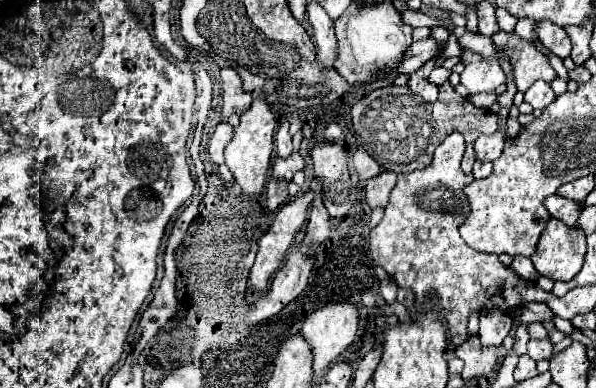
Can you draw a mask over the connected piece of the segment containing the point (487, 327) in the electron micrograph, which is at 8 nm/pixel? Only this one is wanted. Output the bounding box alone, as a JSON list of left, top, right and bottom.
[479,310,511,348]

